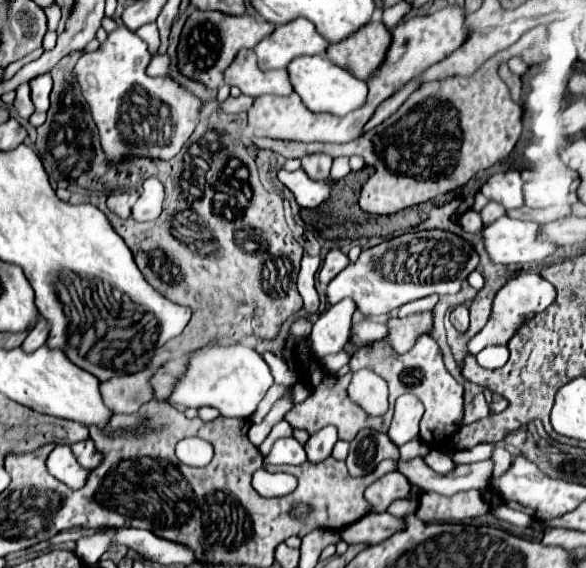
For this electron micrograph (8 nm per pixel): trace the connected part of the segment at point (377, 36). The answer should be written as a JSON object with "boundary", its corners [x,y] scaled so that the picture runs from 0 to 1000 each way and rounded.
{"boundary":[[[635,37],[635,44],[614,51],[608,65],[594,65],[594,72],[580,72],[580,79],[563,79],[556,97],[604,136],[628,143],[652,118],[666,76],[669,58],[659,44],[652,37]]]}

